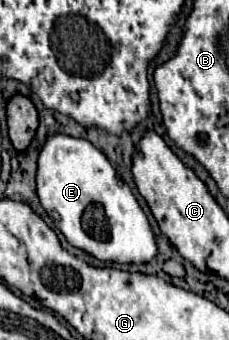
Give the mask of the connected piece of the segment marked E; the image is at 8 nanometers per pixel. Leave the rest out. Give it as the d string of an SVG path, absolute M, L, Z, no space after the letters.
M60 132L48 136L38 156L36 192L66 240L94 258L140 264L156 256L154 232L144 210L130 186L92 142Z

